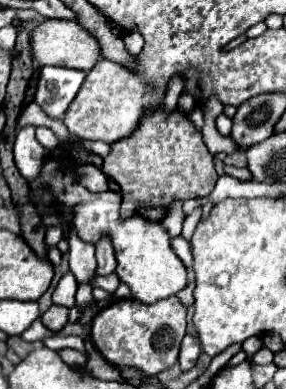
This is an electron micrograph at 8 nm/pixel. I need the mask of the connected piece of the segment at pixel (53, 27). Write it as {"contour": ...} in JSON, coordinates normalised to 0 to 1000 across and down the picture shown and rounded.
{"contour":[[[161,51],[112,82],[112,139],[133,154],[133,165],[168,170],[224,170],[259,180],[315,180],[357,144],[343,103],[294,77],[273,57],[231,57],[231,51]]]}

